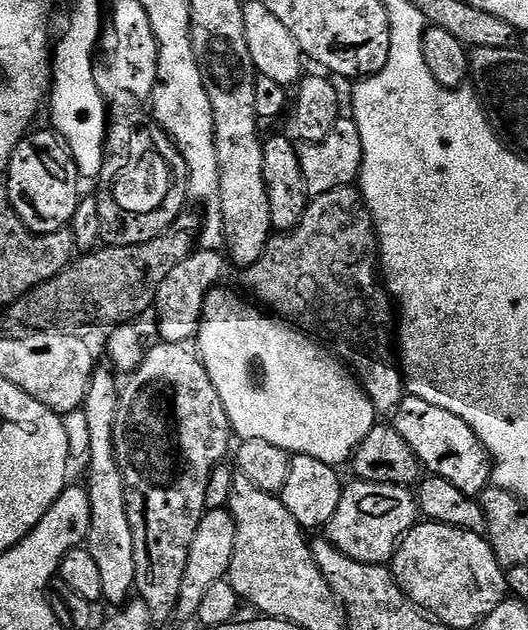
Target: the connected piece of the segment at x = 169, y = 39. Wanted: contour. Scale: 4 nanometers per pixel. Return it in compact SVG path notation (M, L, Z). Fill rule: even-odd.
M158 28L156 33L156 38L159 46L158 50L158 80L157 87L158 89L153 93L153 101L157 102L158 105L164 105L164 121L162 121L162 126L166 129L167 135L174 141L175 144L179 147L179 151L182 156L185 158L186 165L189 167L189 178L190 186L188 189L189 195L194 199L194 197L204 203L206 210L206 216L204 215L203 219L203 229L200 233L200 244L203 249L207 251L221 251L225 247L225 232L223 230L223 212L222 207L219 202L219 160L218 160L218 151L215 146L215 120L214 120L214 111L211 106L211 99L208 98L206 84L203 82L202 71L199 69L199 64L197 58L195 58L194 48L188 48L188 44L191 40L186 40L184 36L178 36L178 34L184 34L182 30L186 28L180 28L180 32L176 32L178 28Z

